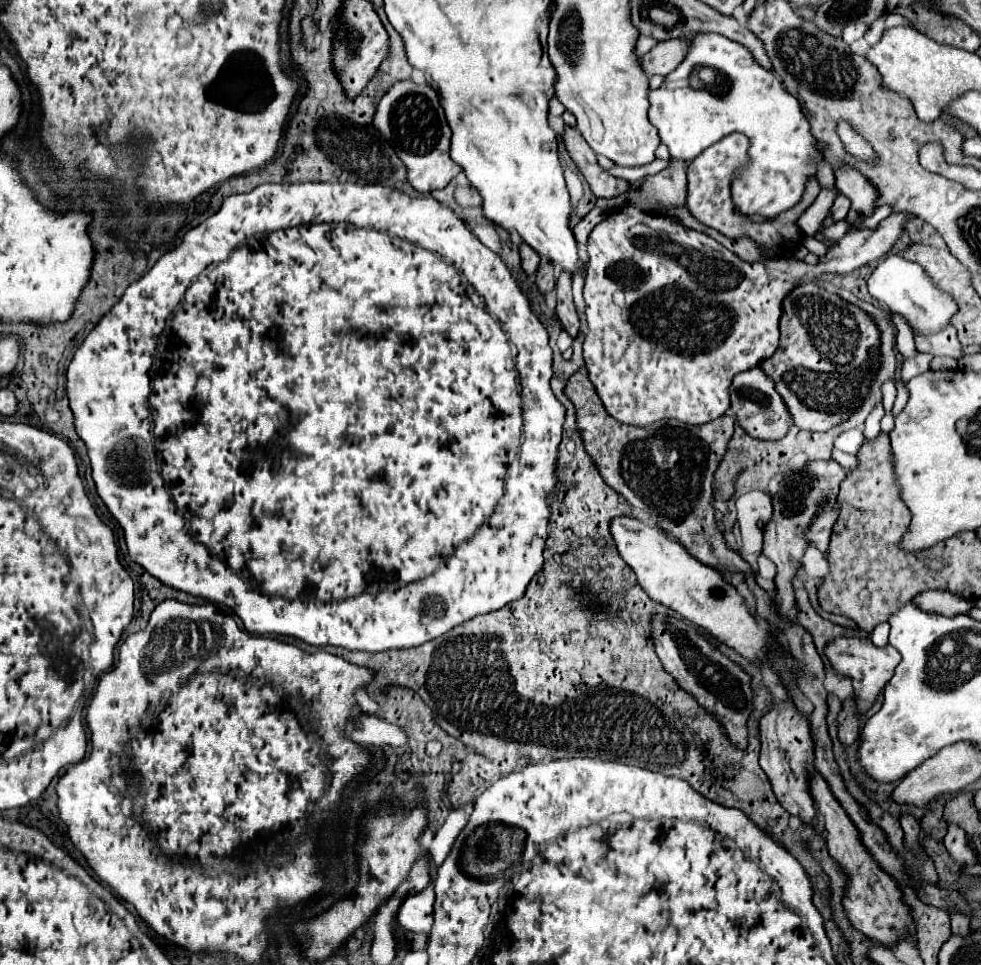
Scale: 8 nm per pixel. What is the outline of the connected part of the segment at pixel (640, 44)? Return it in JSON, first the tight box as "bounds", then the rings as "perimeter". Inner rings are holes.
{"bounds":[635,35,658,57],"perimeter":[[[640,35],[635,46],[635,53],[639,57],[642,57],[648,53],[657,43],[658,41],[656,41],[654,38]]]}

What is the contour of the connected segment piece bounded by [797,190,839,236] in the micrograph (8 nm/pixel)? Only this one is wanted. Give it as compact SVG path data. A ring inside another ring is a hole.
M821 190L819 192L819 196L815 198L815 202L797 220L797 226L801 228L803 234L815 236L821 230L821 222L827 216L831 216L831 206L833 206L837 194L839 192L835 192L835 190Z

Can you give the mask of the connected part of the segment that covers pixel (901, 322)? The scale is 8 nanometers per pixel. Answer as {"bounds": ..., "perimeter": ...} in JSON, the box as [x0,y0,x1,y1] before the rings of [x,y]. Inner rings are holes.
{"bounds":[891,312,915,356],"perimeter":[[[891,312],[891,318],[893,318],[893,324],[895,324],[895,328],[897,328],[897,350],[899,350],[903,356],[913,356],[915,344],[913,344],[913,332],[911,332],[909,324],[907,324],[905,318],[901,318],[899,314],[893,314],[893,312]]]}

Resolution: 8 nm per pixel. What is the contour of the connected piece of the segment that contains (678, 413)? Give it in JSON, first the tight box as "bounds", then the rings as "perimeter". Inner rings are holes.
{"bounds":[583,206,909,426],"perimeter":[[[633,206],[615,208],[613,214],[597,224],[589,236],[591,258],[583,288],[587,314],[583,358],[605,410],[609,416],[617,418],[617,422],[629,426],[647,426],[663,418],[675,418],[685,424],[705,424],[723,416],[731,406],[729,386],[733,376],[759,366],[761,360],[775,354],[779,346],[783,298],[797,284],[811,282],[819,274],[847,274],[883,258],[901,238],[909,218],[909,212],[893,212],[881,220],[875,230],[847,232],[815,266],[793,258],[749,264],[707,234],[695,232],[657,214],[641,212]],[[617,292],[623,294],[625,308],[613,302]]]}

